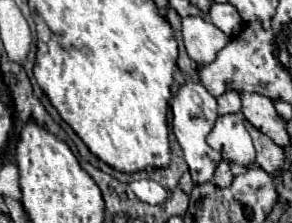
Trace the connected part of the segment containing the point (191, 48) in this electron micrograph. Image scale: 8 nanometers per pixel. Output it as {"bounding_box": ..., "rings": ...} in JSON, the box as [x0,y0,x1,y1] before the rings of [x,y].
{"bounding_box":[182,17,230,67],"rings":[[[184,17],[182,35],[186,51],[198,67],[214,61],[216,53],[230,43],[230,37],[204,17]]]}

